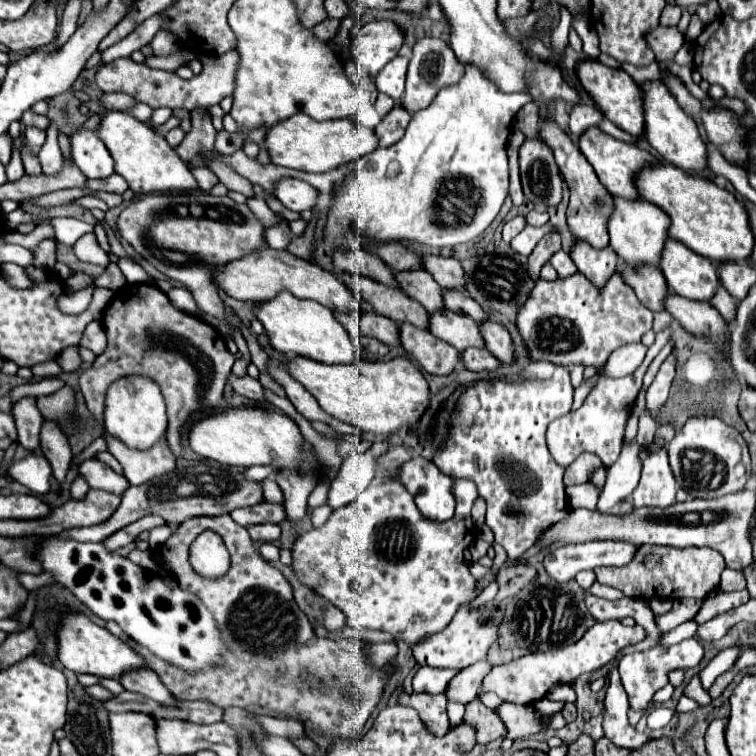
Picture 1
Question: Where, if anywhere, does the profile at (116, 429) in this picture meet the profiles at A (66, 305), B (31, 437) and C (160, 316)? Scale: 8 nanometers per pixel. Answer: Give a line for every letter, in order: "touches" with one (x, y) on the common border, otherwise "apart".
A: apart
B: apart
C: touches (146, 378)

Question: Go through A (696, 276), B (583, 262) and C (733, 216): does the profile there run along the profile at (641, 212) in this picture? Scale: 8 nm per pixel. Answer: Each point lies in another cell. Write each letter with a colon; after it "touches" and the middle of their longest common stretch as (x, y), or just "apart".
A: touches (661, 251)
B: touches (614, 251)
C: touches (662, 210)

